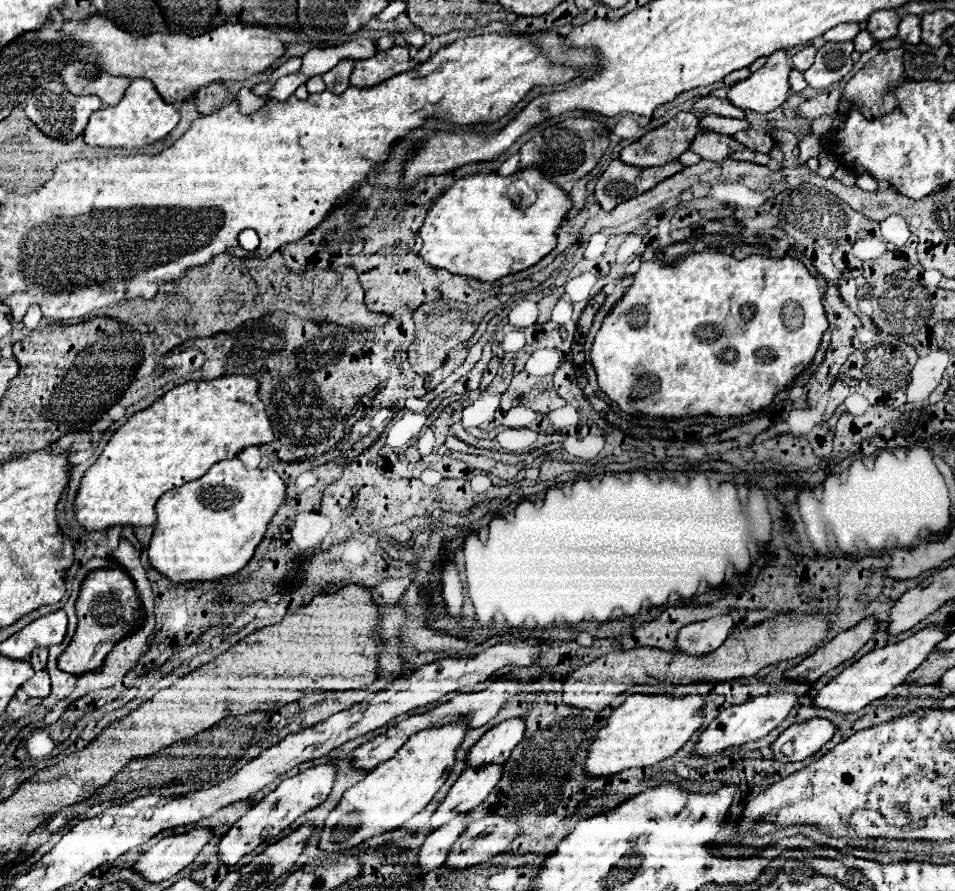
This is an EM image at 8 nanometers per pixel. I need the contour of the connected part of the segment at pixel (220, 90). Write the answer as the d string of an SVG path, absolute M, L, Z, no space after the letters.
M214 82L212 86L200 88L200 92L194 94L194 104L200 114L210 114L218 110L228 100L228 86L224 82Z

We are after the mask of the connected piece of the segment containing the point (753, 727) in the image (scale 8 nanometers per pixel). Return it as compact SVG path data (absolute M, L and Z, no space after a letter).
M776 690L774 694L766 694L766 696L756 696L744 704L738 704L738 706L730 706L726 710L722 710L718 714L716 720L712 720L708 724L708 728L700 734L700 740L696 744L696 752L698 754L716 754L716 752L722 752L730 746L740 746L744 742L750 742L750 740L758 740L762 736L766 736L770 730L774 730L782 720L788 718L790 710L794 706L798 706L800 702L800 696L798 694L792 694L792 692L786 692L786 690Z

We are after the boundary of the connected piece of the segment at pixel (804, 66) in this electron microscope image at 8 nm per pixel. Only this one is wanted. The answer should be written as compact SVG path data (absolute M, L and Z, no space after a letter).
M808 44L808 46L804 46L802 50L798 50L792 56L792 64L794 64L796 70L804 72L804 70L808 70L814 64L814 56L816 56L816 48L812 44Z

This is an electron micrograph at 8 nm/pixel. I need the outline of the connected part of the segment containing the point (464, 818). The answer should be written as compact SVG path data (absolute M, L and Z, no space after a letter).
M470 812L456 816L452 822L440 826L426 838L426 842L420 846L420 856L418 856L418 864L422 872L430 872L446 862L452 844L460 838L464 828L468 826L468 814Z

